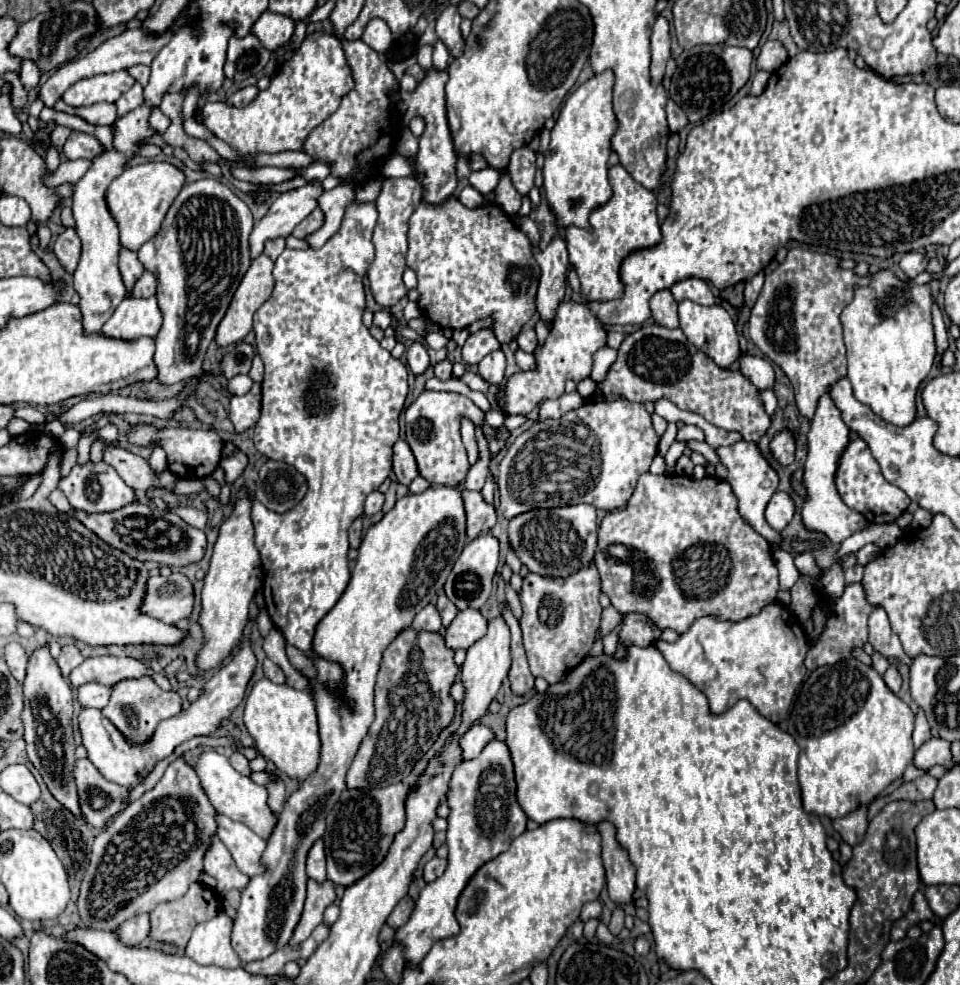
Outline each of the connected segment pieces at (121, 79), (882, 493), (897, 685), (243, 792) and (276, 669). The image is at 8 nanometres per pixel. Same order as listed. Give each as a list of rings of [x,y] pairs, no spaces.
[[[127,71],[95,75],[95,77],[81,79],[75,85],[71,85],[65,91],[63,101],[67,105],[75,105],[75,107],[95,105],[101,101],[115,103],[121,97],[121,93],[125,93],[133,83],[135,83],[135,79]]]
[[[861,439],[851,441],[841,453],[837,473],[835,473],[835,487],[843,503],[853,511],[861,513],[869,523],[893,523],[911,503],[905,491],[885,481],[885,477],[881,475],[879,463],[873,459],[867,443]]]
[[[891,665],[891,667],[887,669],[887,673],[883,675],[883,681],[885,681],[885,685],[887,685],[893,693],[899,693],[899,689],[901,689],[901,675],[899,675],[899,671],[897,671],[895,665]]]
[[[207,751],[199,757],[197,767],[195,767],[201,785],[209,797],[209,801],[213,803],[213,807],[239,823],[245,823],[247,827],[251,827],[257,835],[261,835],[263,839],[269,839],[269,835],[273,833],[273,827],[277,825],[277,813],[271,811],[271,807],[267,805],[267,789],[253,783],[247,775],[241,775],[239,771],[235,771],[229,763],[229,759],[225,755],[219,755],[217,751]]]
[[[265,659],[263,661],[263,671],[265,671],[265,677],[273,683],[285,683],[285,673],[279,665],[275,665],[271,659]]]

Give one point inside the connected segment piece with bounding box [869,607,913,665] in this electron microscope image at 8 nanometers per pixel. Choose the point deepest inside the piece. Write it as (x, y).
(885, 642)

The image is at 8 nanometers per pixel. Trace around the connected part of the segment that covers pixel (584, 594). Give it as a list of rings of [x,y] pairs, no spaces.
[[[595,563],[581,567],[581,571],[569,575],[569,579],[545,579],[545,575],[533,573],[523,579],[519,593],[523,615],[519,623],[523,631],[527,661],[535,677],[543,677],[547,683],[557,683],[591,651],[595,631],[601,621],[599,593],[601,579],[597,575]]]

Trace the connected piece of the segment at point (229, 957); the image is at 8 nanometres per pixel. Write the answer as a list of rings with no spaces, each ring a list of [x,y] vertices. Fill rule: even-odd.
[[[219,911],[213,919],[199,923],[193,929],[185,955],[199,965],[219,965],[227,969],[239,967],[241,961],[229,941],[231,927],[233,919],[225,911]]]

